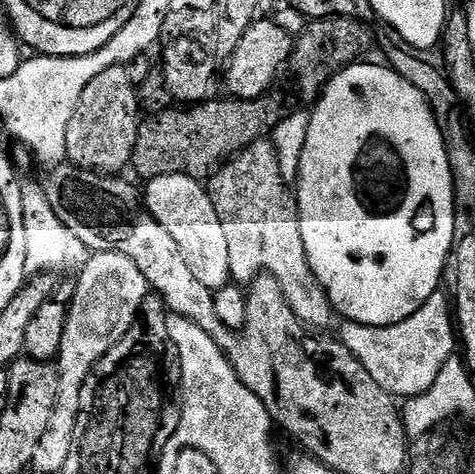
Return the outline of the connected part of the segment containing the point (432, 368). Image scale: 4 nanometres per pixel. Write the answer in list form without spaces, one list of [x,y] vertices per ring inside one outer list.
[[[439,289],[411,317],[386,327],[368,327],[348,321],[340,324],[339,342],[371,373],[376,383],[394,397],[421,395],[439,377],[439,369],[455,355],[455,320],[451,300]]]

